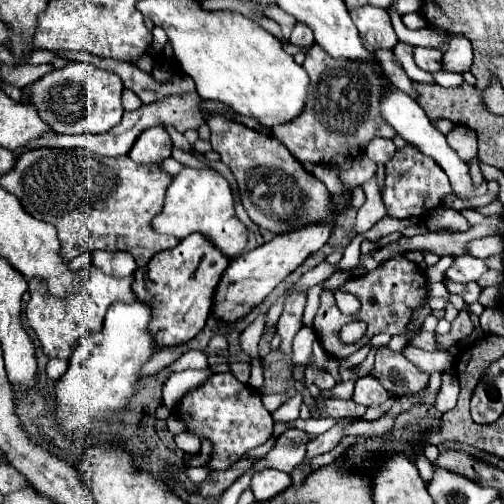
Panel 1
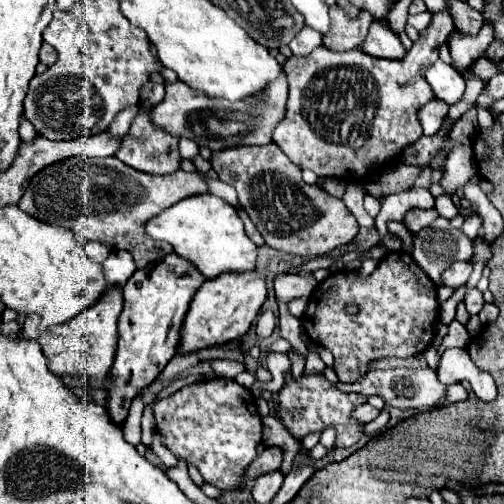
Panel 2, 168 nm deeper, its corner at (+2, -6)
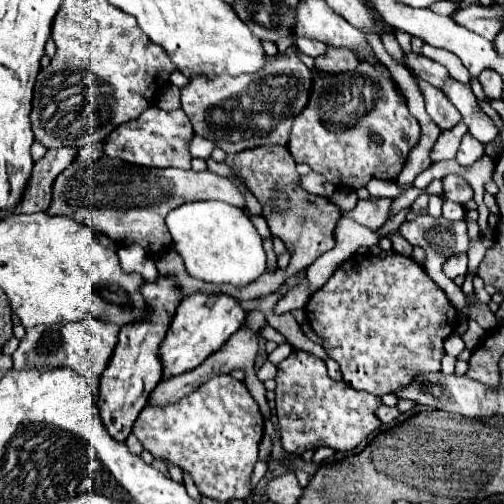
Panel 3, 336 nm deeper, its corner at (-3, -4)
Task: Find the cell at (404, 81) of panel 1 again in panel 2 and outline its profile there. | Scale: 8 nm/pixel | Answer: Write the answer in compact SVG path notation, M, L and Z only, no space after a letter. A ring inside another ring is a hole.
M432 101L428 105L424 105L420 111L418 111L418 119L420 119L420 125L424 129L424 135L436 135L444 123L444 117L448 113L448 105L446 103L440 103L440 101Z

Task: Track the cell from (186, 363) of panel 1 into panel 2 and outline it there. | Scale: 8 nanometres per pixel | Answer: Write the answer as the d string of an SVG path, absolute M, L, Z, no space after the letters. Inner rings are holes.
M136 395L134 401L132 401L132 407L130 407L130 413L122 425L124 429L124 435L126 435L126 441L132 443L132 445L138 445L140 443L140 419L142 419L142 411L144 411L144 405L142 405L142 395Z

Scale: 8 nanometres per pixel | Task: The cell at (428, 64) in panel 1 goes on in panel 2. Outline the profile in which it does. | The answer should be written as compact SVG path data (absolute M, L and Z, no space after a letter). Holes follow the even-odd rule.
M436 61L426 69L424 75L438 99L446 101L448 105L454 105L460 101L464 93L464 79L452 65L444 61Z

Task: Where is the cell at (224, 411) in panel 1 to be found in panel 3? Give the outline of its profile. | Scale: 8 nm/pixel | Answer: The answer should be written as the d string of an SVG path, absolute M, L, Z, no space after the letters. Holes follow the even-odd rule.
M219 375L209 379L193 393L183 397L179 403L161 409L145 407L133 425L133 435L141 441L145 451L153 455L153 459L177 465L179 469L187 471L203 497L227 503L231 499L247 499L247 495L251 493L249 479L257 463L259 441L263 437L263 417L245 383L233 379L231 375Z

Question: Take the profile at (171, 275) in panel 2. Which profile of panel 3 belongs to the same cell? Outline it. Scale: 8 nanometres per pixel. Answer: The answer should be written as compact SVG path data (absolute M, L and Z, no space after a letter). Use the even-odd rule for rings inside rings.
M159 277L157 283L145 283L141 287L141 293L149 307L147 321L137 321L137 323L121 327L119 343L113 351L113 357L107 369L101 375L101 393L95 403L105 429L115 441L125 441L129 437L139 411L147 405L149 393L161 381L161 361L159 361L157 349L161 341L165 339L165 331L169 329L175 309L179 307L183 299L173 277Z

